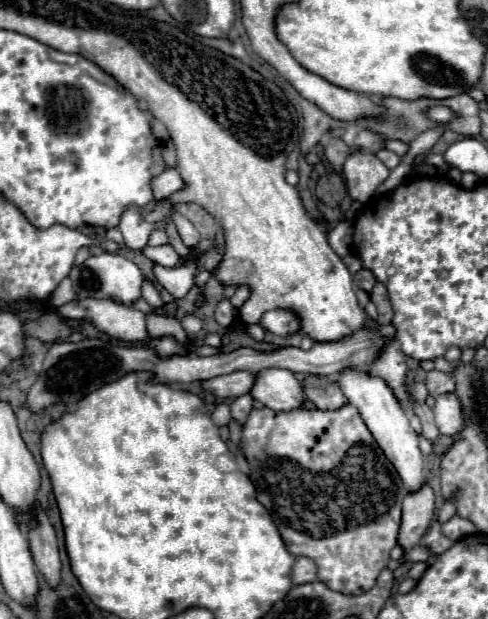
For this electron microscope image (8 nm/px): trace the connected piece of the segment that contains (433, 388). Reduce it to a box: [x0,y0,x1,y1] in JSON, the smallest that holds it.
[426,370,454,396]

